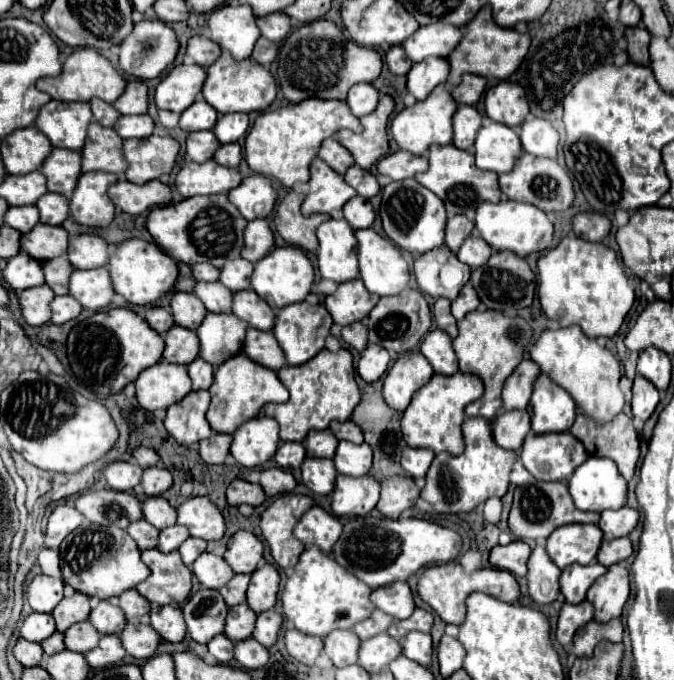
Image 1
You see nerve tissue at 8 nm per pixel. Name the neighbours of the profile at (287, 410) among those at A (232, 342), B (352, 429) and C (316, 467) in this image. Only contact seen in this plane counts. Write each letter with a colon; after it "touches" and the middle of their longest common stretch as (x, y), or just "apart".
A: apart
B: touches (338, 421)
C: apart

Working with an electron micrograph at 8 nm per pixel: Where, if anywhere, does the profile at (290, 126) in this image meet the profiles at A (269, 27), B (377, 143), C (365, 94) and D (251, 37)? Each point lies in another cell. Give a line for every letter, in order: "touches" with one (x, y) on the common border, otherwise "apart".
A: apart
B: touches (351, 129)
C: touches (351, 110)
D: apart

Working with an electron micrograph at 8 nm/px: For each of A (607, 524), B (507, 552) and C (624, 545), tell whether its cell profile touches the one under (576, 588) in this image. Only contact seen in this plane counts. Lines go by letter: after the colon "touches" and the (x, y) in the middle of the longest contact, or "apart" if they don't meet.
A: apart
B: apart
C: touches (601, 563)

